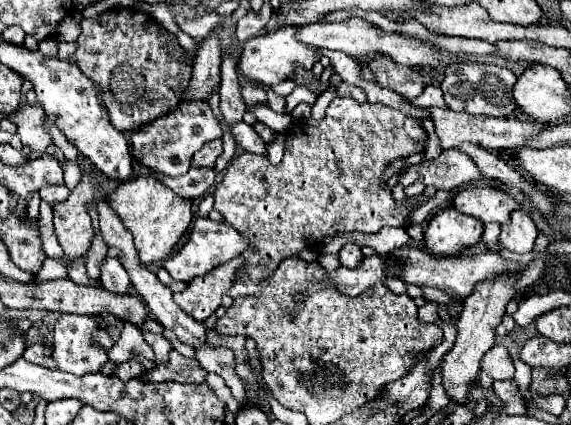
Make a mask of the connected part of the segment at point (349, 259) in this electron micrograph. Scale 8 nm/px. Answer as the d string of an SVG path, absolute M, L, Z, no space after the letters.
M344 245L342 249L340 249L340 253L338 253L338 257L340 257L340 263L344 265L344 267L350 267L350 269L354 269L360 261L362 261L362 251L360 251L360 247L358 245Z

